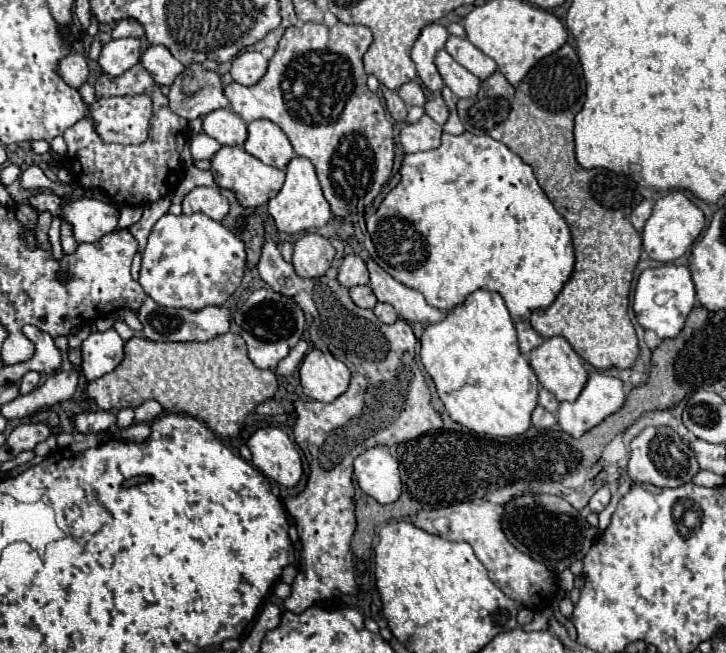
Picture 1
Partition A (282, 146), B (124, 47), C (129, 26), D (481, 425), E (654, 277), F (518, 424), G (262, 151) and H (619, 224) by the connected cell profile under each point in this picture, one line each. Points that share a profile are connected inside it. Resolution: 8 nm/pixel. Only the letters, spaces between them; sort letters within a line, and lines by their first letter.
A G
B
C
D F
E
H

